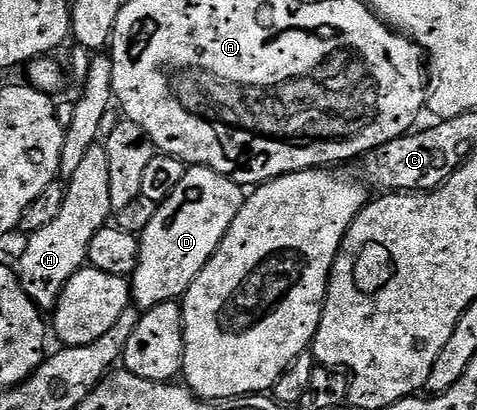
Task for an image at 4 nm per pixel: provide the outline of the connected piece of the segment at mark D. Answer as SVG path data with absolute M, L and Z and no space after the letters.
M189 167L174 194L156 205L154 219L139 235L140 257L130 277L131 303L147 310L171 300L179 301L218 250L245 199L245 189L229 176L218 174L213 168Z

